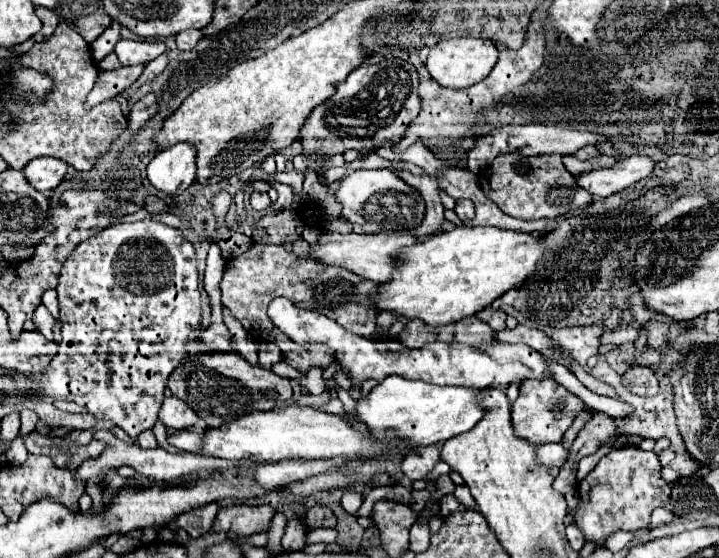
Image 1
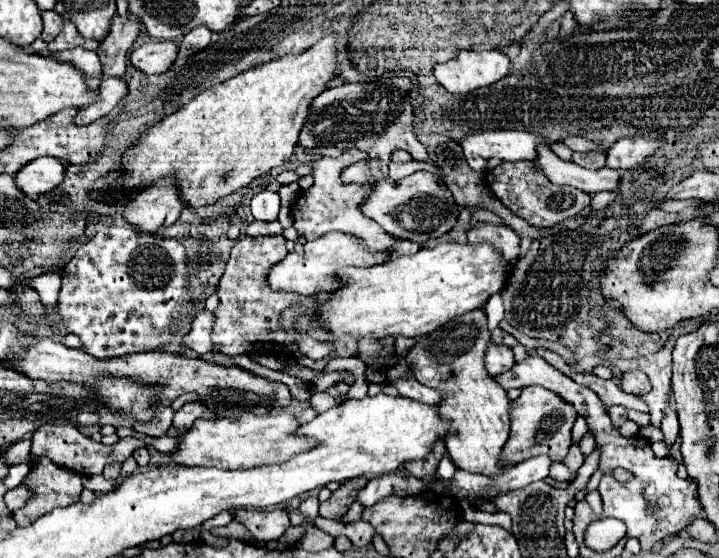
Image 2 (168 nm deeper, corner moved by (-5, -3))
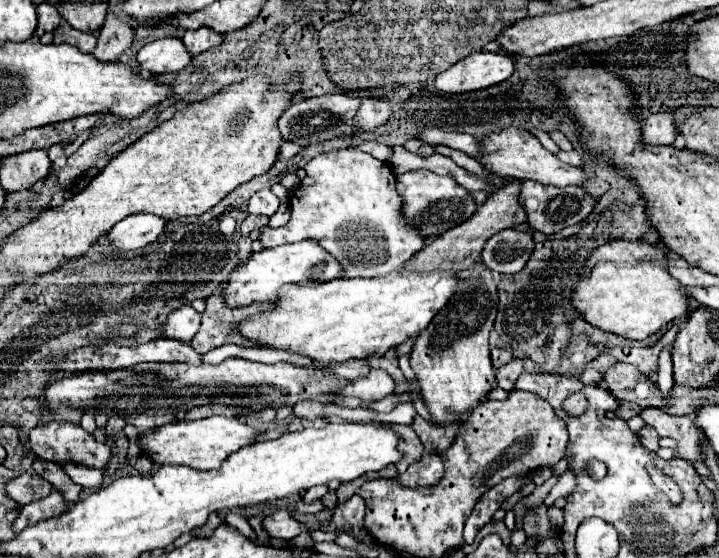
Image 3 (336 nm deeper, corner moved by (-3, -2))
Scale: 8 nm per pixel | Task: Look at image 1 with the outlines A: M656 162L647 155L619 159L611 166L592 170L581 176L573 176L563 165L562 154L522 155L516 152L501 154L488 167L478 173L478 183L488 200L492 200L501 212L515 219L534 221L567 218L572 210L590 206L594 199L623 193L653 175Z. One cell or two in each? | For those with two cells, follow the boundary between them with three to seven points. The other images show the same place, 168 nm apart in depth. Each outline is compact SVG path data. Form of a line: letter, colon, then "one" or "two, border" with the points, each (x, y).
A: two, border (576, 177), (577, 183), (594, 198)

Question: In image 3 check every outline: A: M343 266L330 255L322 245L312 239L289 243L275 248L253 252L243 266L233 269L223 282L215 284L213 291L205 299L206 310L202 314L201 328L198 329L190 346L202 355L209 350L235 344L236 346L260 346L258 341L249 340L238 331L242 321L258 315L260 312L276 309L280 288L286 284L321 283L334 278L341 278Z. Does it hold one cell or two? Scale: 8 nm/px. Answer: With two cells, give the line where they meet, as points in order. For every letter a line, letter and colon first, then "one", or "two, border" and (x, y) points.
A: two, border (227, 279), (223, 295), (225, 301), (232, 307), (258, 301), (271, 301), (274, 303)

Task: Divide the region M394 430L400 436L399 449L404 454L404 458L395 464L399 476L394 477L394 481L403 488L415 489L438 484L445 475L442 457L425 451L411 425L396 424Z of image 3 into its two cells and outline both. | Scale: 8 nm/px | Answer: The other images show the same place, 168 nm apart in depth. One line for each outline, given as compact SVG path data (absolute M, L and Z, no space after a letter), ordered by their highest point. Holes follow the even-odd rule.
M396 424L394 430L400 436L399 449L404 454L404 458L397 462L395 467L398 474L404 474L410 466L419 462L426 451L418 434L416 434L411 425Z
M425 452L419 462L410 466L404 474L394 477L403 488L430 487L438 484L445 475L442 457Z

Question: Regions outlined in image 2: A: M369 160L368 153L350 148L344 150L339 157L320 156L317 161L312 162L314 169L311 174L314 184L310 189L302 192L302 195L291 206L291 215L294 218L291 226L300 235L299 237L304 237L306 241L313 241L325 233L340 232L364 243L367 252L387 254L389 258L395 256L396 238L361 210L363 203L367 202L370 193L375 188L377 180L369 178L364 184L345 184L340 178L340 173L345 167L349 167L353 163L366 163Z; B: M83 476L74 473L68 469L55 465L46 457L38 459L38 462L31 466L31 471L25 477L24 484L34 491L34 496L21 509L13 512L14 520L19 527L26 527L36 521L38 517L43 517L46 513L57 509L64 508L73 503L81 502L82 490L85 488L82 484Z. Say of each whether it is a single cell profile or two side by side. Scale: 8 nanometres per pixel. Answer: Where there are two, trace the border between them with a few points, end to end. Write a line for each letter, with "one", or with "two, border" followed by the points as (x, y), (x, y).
A: one
B: one

